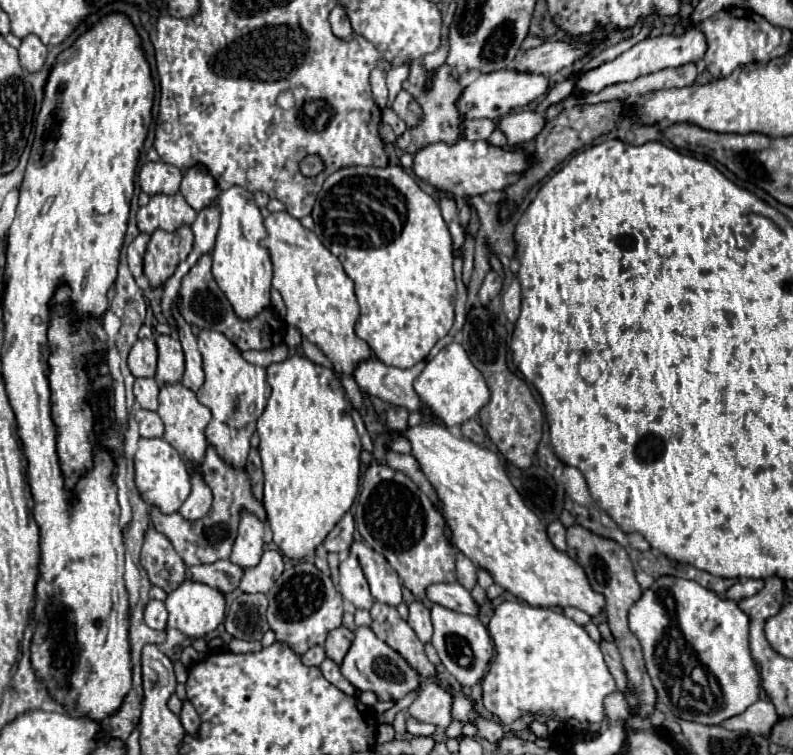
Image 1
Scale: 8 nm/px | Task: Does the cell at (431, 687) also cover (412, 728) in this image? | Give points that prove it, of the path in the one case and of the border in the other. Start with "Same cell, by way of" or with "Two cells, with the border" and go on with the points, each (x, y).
Two cells, with the border (407, 715), (409, 717), (412, 717), (413, 719), (416, 719), (417, 721), (420, 721), (421, 723), (430, 723), (436, 725), (438, 727), (438, 731)

